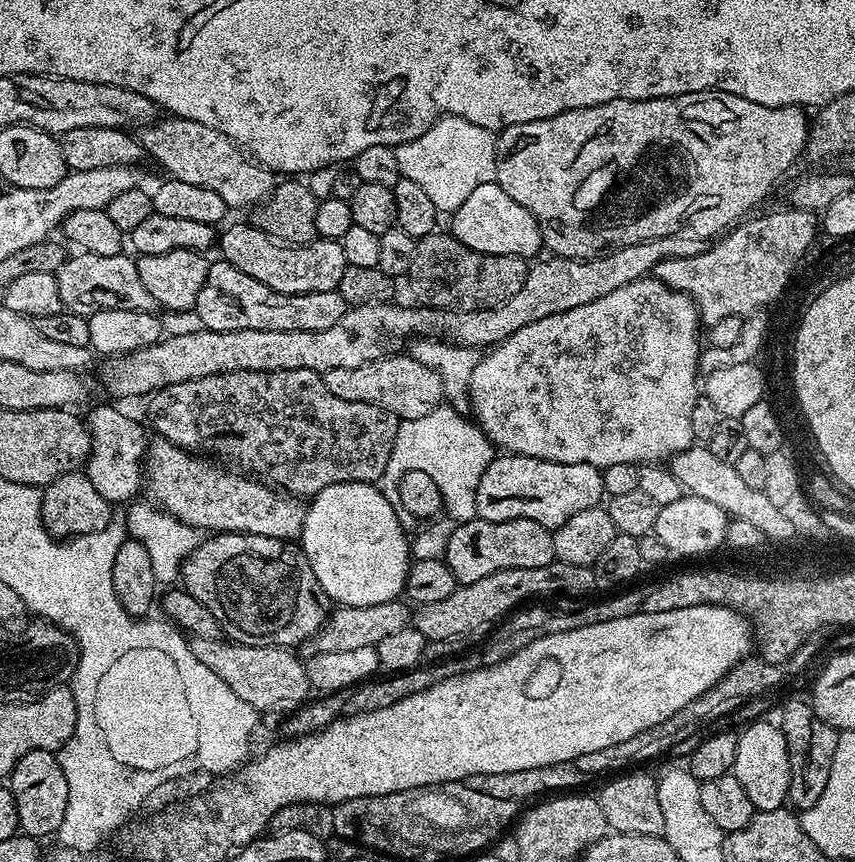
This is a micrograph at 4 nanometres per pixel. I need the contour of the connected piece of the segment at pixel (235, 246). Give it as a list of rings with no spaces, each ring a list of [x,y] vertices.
[[[251,222],[230,224],[223,229],[225,232],[221,231],[219,233],[219,255],[230,266],[242,270],[242,274],[250,274],[250,278],[258,278],[258,282],[270,286],[270,290],[278,290],[287,296],[290,294],[306,294],[307,292],[334,292],[339,289],[342,274],[348,268],[346,254],[342,254],[342,246],[339,240],[321,240],[317,238],[311,240],[308,244],[281,244],[270,234],[266,234],[260,228],[255,228]]]

